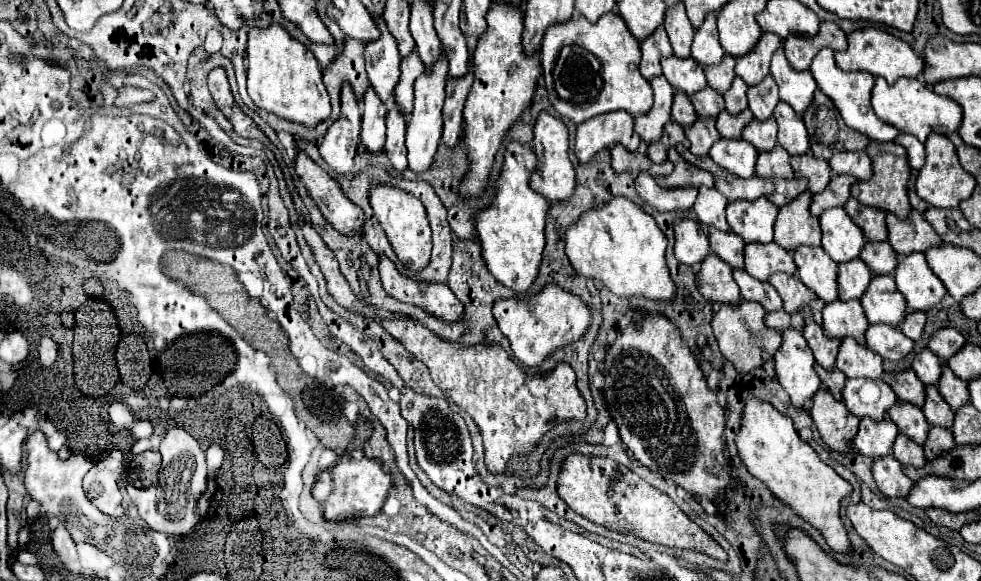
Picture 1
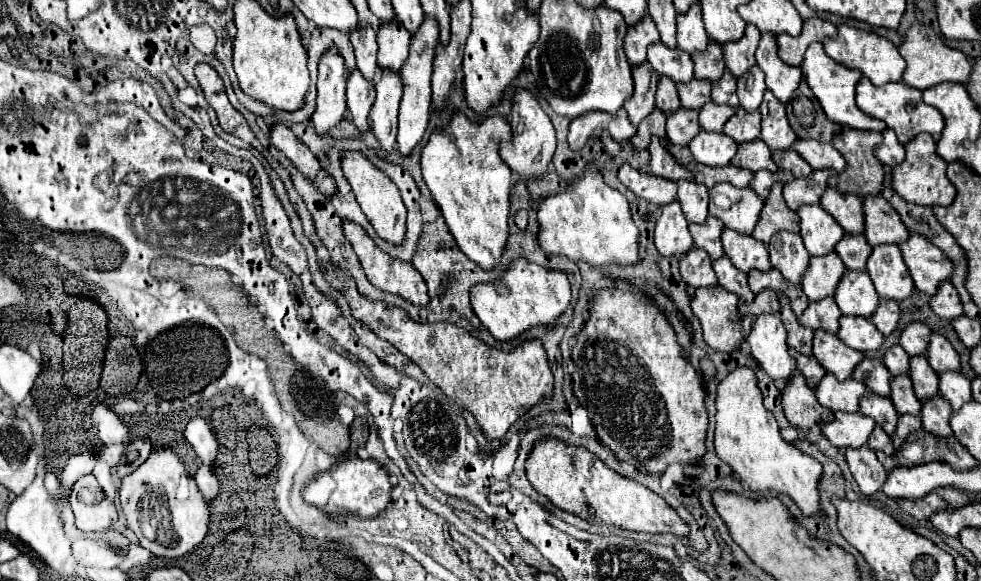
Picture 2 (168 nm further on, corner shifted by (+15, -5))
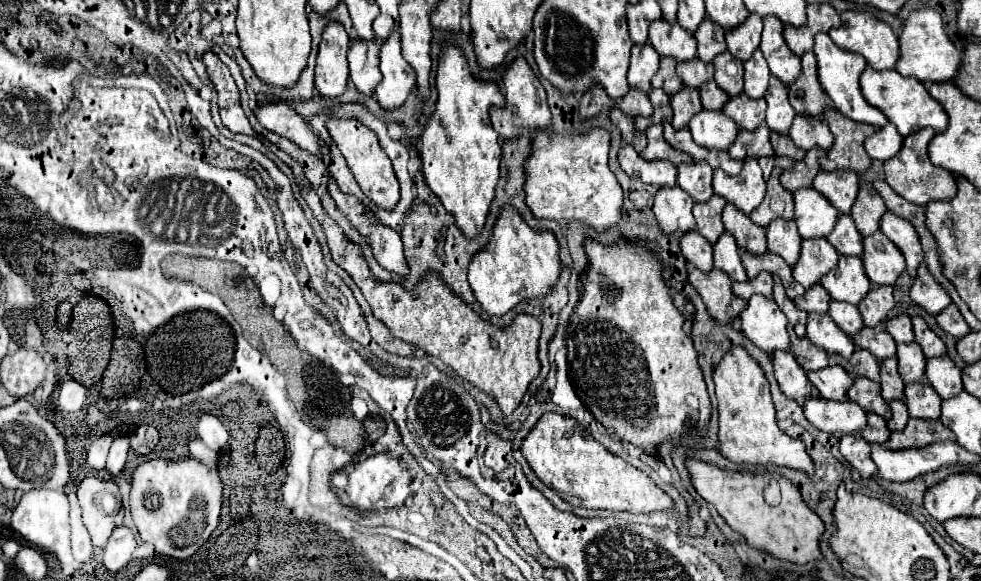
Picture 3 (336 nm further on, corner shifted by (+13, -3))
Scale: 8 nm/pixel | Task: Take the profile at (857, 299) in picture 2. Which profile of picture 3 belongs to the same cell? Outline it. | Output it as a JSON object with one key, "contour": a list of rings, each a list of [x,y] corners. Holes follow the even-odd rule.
{"contour":[[[847,255],[839,257],[837,267],[831,269],[821,279],[821,285],[829,291],[831,299],[847,301],[851,305],[857,305],[865,297],[865,293],[871,289],[871,283],[863,269],[861,259],[847,257]]]}

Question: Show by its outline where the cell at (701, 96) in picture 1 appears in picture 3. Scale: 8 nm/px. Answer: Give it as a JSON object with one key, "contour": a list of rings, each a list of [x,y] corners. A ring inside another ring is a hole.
{"contour":[[[693,57],[691,61],[677,63],[677,73],[683,83],[687,83],[691,87],[699,87],[703,81],[713,79],[713,65],[703,63],[699,57]]]}

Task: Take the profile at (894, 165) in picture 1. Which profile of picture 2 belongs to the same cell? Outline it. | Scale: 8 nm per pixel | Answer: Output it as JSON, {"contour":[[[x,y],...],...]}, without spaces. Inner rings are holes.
{"contour":[[[843,127],[841,135],[833,141],[835,149],[845,157],[847,161],[847,169],[843,173],[837,175],[837,189],[841,193],[853,193],[861,199],[865,199],[867,195],[877,197],[883,189],[883,181],[885,181],[885,171],[881,161],[875,157],[875,149],[881,143],[881,133],[873,133],[873,131],[859,131],[859,129],[851,129],[851,127]]]}

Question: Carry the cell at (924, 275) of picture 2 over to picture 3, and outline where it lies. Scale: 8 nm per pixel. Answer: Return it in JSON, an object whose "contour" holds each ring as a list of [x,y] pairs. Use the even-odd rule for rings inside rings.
{"contour":[[[885,211],[885,215],[879,221],[881,231],[889,237],[889,241],[903,253],[907,271],[911,277],[915,277],[919,263],[923,261],[923,249],[919,245],[919,237],[909,221],[903,221],[899,215]]]}

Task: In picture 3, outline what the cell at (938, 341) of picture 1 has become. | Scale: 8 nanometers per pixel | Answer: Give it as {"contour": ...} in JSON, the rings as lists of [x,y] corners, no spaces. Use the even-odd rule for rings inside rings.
{"contour":[[[897,315],[897,317],[891,317],[887,321],[887,333],[897,341],[897,343],[911,343],[915,337],[913,337],[913,329],[911,329],[911,319],[909,315]]]}

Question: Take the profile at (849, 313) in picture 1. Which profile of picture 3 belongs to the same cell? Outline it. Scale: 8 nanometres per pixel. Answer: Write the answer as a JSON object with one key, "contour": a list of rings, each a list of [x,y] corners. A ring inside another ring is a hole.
{"contour":[[[817,283],[817,285],[811,285],[801,297],[795,297],[793,303],[799,307],[799,309],[805,309],[807,313],[815,311],[815,313],[827,313],[827,305],[829,305],[831,297],[829,293]]]}

